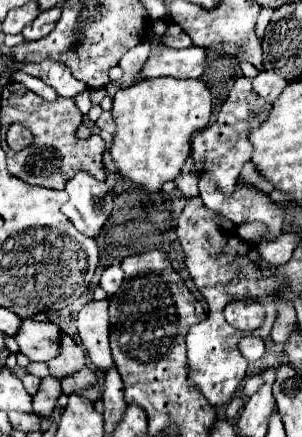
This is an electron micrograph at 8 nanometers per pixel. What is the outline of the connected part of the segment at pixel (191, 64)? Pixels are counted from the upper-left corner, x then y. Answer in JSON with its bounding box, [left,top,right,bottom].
[140,20,206,80]

